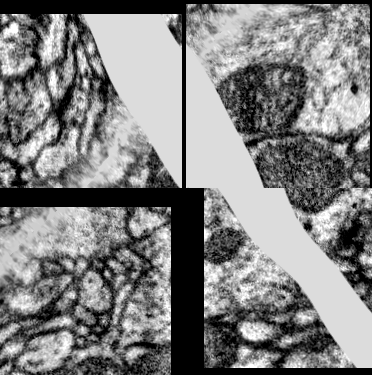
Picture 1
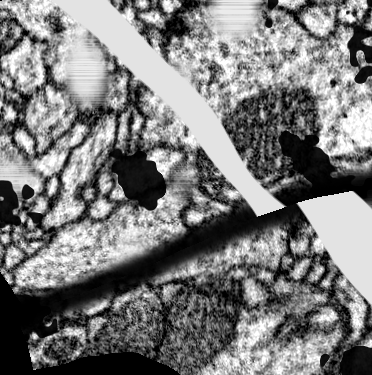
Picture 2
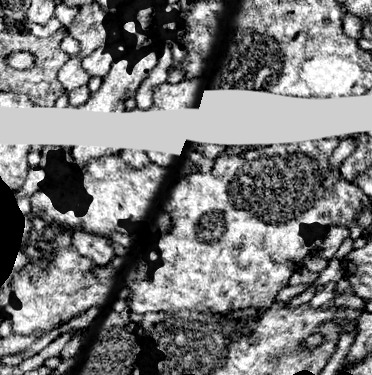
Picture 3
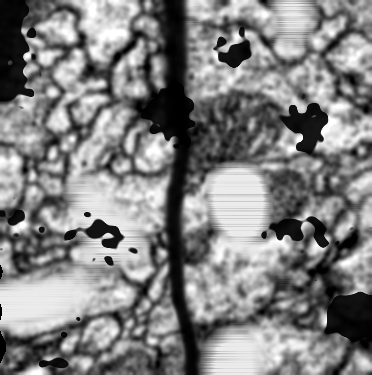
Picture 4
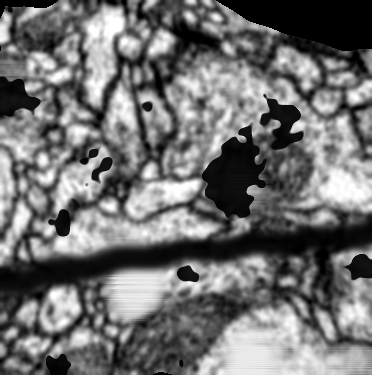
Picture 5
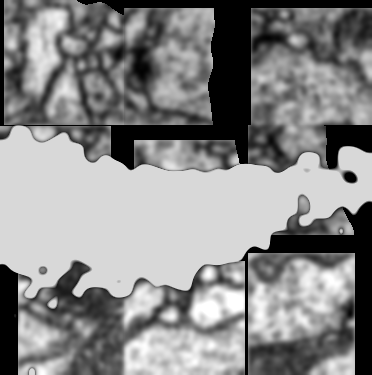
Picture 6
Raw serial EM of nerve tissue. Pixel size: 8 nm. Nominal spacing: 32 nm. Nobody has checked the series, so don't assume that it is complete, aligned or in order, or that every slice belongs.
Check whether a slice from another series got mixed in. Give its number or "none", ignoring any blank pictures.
none

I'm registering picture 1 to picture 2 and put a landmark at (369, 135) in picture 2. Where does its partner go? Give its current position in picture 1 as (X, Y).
(353, 118)

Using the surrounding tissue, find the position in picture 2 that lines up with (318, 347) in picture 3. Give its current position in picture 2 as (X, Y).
(332, 324)

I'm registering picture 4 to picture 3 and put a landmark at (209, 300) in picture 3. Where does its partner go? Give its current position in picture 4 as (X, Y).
(197, 314)

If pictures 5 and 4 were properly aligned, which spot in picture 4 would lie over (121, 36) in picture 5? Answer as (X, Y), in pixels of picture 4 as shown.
(136, 19)

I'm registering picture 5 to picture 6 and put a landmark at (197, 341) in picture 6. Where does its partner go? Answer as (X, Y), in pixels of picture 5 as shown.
(131, 231)

